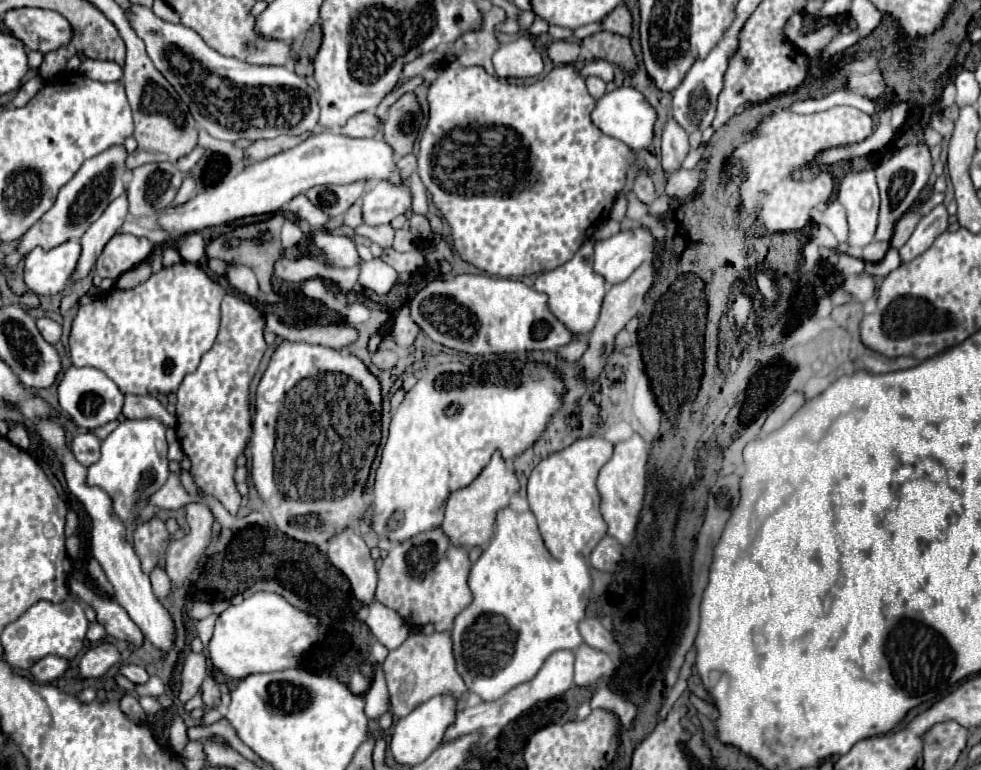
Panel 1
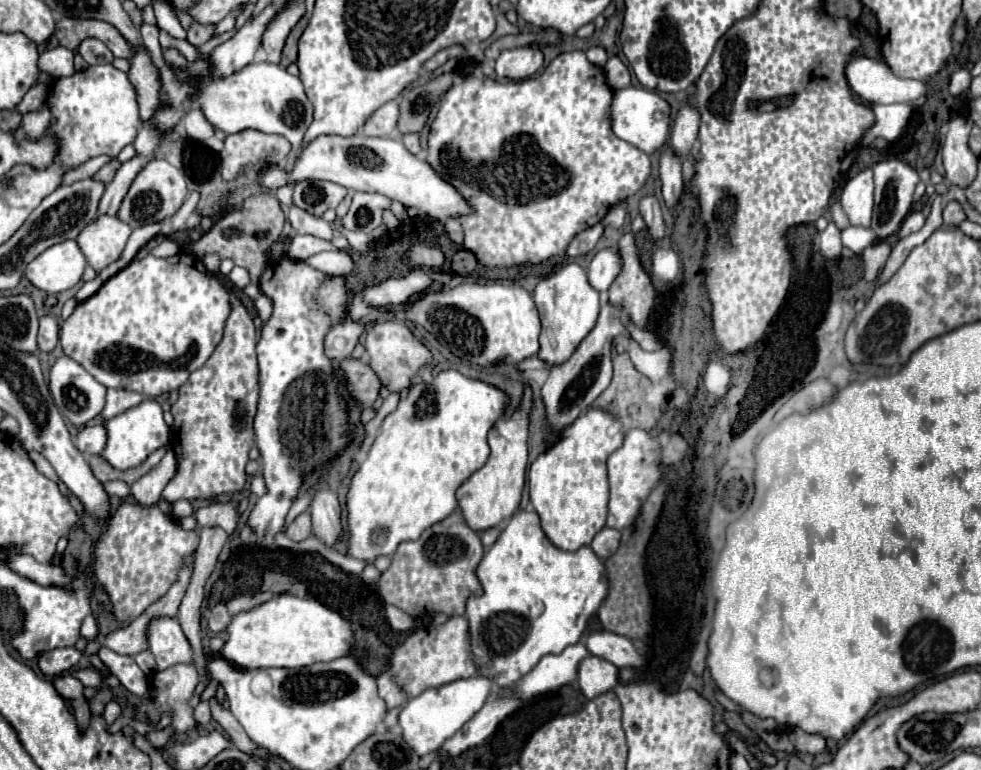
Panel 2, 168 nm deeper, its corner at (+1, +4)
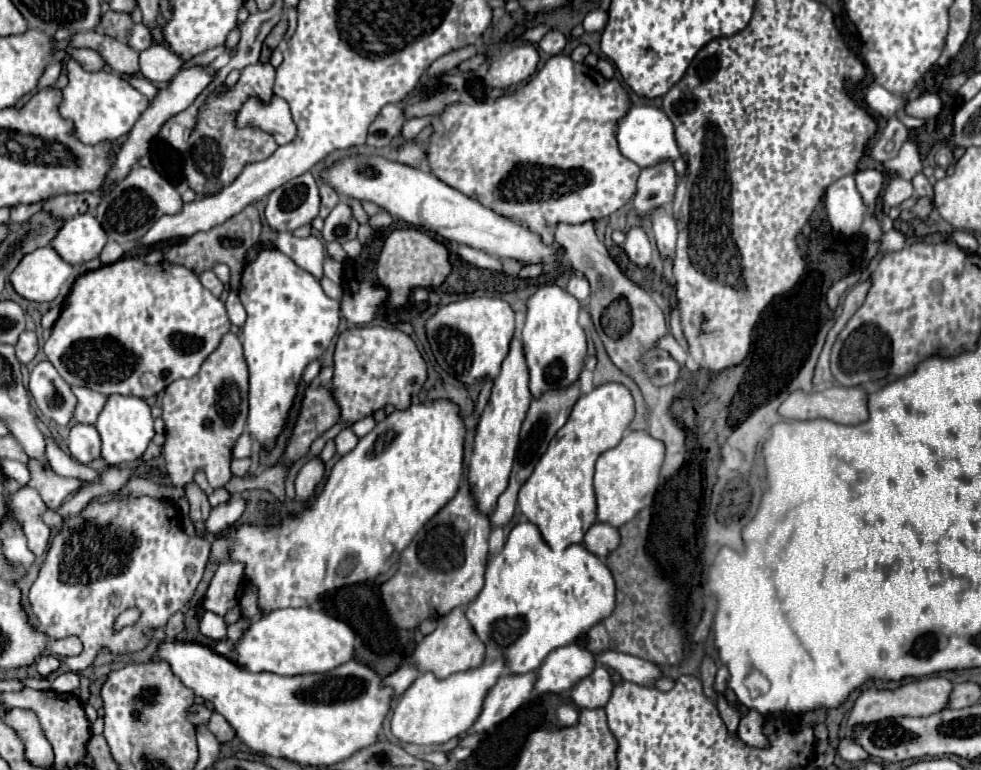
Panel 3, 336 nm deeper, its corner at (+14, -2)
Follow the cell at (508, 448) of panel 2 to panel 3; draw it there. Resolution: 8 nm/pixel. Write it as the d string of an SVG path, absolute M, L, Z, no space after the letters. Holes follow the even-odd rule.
M514 336L510 342L510 352L508 352L506 360L502 362L502 372L498 378L494 378L490 400L480 416L474 444L472 444L472 454L468 458L472 494L476 496L478 510L484 514L490 514L496 508L498 496L508 486L512 460L514 460L516 446L518 446L520 426L522 426L522 420L526 418L530 402L532 402L532 396L530 396L530 388L528 388L526 358L522 356L522 340L518 336Z

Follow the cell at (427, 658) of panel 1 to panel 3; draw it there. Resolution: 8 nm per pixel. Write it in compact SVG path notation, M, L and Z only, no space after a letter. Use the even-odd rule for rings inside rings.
M454 608L450 614L438 620L438 628L432 634L424 636L424 640L416 646L414 654L406 660L406 664L414 662L420 672L434 672L438 678L446 678L454 672L478 668L478 664L484 662L484 654L486 654L486 646L478 640L474 628L470 628L464 608Z

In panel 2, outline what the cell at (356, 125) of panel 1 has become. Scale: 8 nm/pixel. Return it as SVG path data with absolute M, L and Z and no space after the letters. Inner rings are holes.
M391 100L383 104L379 110L375 110L371 118L367 118L361 132L367 136L387 136L395 130L397 118L399 118L399 106L395 100Z

